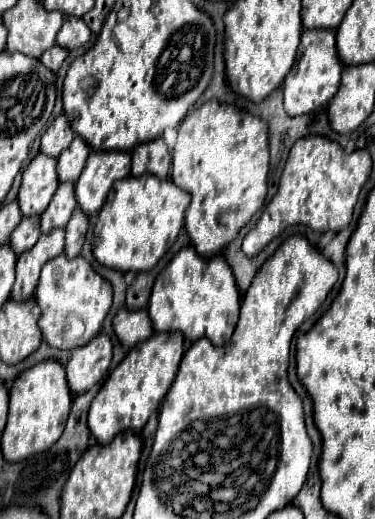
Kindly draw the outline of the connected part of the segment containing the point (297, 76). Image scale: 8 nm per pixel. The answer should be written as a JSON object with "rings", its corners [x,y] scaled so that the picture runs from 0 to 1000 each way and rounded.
{"rings":[[[813,56],[803,67],[792,118],[755,160],[765,222],[776,225],[819,222],[872,206],[872,198],[883,195],[883,183],[904,175],[909,137],[915,137],[915,121],[904,118],[899,91],[893,91],[893,56]]]}

